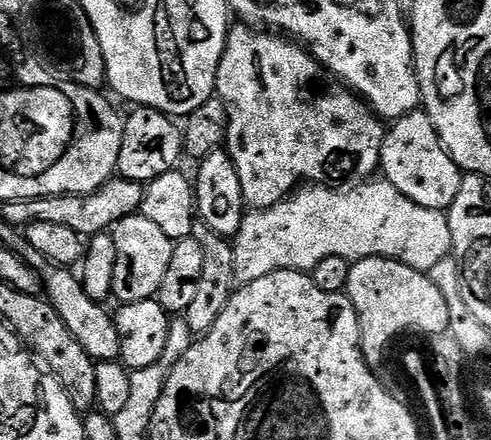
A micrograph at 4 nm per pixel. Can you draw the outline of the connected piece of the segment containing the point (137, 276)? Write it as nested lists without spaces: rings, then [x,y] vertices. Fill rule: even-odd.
[[[139,214],[122,218],[111,229],[114,238],[114,272],[112,274],[112,296],[120,304],[151,300],[160,291],[166,266],[170,266],[173,240],[162,234],[150,218]]]

